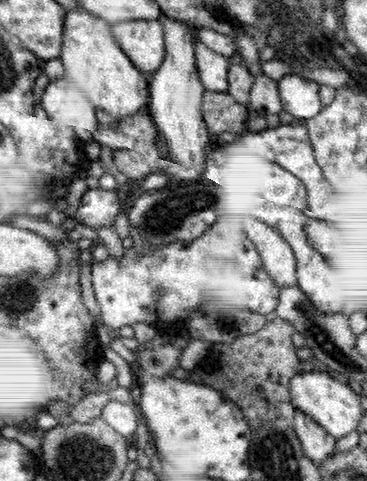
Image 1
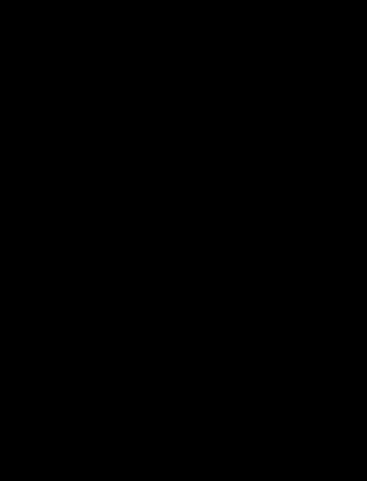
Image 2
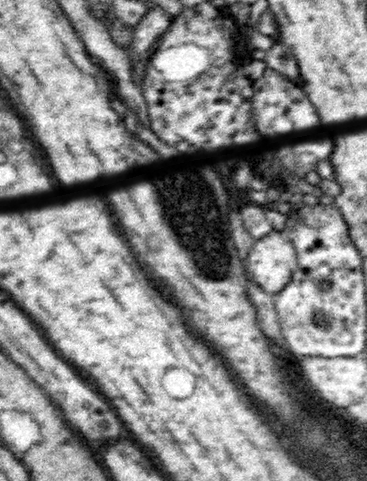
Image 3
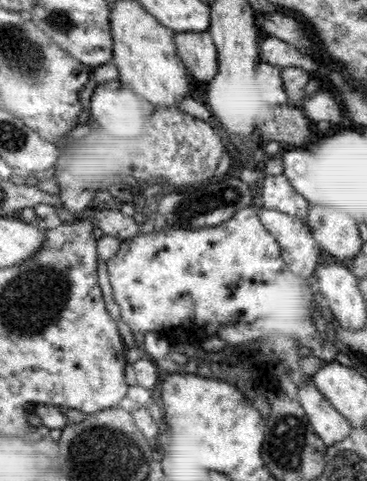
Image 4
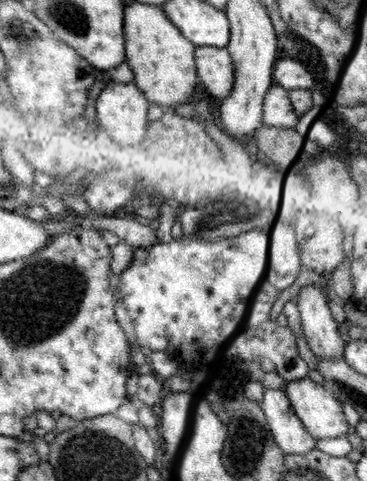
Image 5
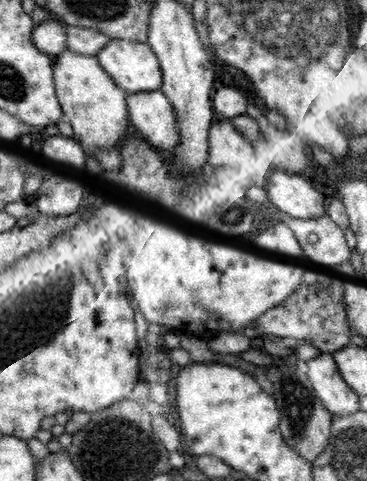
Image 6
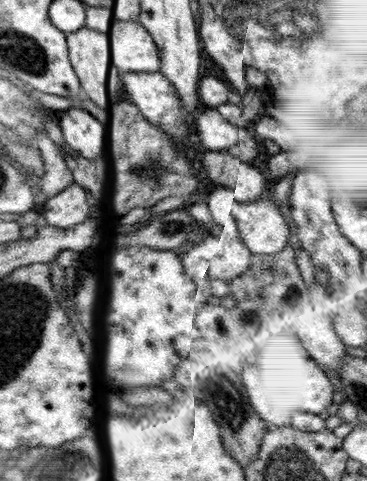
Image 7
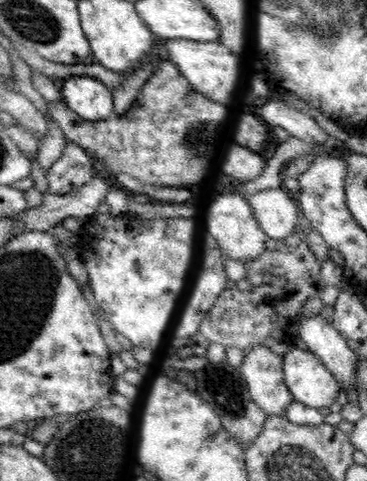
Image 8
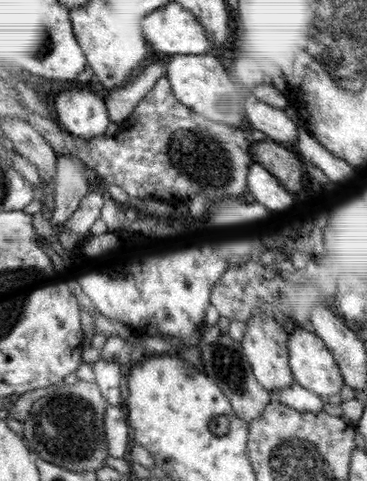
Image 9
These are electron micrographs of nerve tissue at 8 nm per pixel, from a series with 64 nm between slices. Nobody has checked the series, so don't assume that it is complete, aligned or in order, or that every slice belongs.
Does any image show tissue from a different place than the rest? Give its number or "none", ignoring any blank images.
3

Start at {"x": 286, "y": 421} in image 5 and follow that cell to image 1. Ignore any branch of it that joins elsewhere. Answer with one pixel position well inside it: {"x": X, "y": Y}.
{"x": 316, "y": 445}

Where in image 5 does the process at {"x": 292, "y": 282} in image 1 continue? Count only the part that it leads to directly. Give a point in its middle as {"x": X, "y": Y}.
{"x": 282, "y": 265}

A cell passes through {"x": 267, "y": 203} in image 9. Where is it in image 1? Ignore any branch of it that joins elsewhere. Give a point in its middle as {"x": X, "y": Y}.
{"x": 277, "y": 189}

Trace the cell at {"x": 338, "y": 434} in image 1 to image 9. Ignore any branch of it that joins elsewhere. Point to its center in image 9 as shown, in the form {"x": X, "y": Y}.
{"x": 310, "y": 362}

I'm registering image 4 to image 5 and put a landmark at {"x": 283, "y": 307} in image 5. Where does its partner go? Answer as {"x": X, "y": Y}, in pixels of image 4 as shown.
{"x": 308, "y": 293}

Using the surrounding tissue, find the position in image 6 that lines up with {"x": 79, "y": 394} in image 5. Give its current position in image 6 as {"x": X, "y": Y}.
{"x": 92, "y": 384}

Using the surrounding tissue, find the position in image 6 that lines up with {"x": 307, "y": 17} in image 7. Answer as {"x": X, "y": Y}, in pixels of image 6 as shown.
{"x": 316, "y": 47}

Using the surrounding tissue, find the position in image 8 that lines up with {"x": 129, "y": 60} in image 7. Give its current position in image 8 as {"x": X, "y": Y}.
{"x": 166, "y": 26}

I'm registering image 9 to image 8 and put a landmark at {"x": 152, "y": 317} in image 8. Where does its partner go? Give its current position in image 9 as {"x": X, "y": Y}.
{"x": 120, "y": 284}

